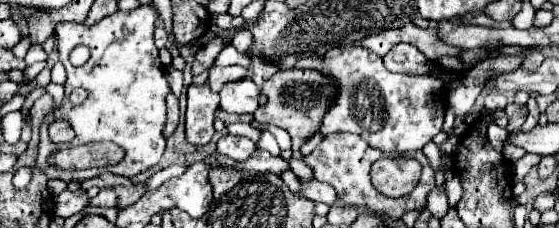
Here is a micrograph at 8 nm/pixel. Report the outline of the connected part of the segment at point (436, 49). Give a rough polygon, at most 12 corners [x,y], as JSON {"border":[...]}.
{"border":[[414,23],[396,29],[396,43],[408,41],[434,61],[454,55],[456,47],[442,43],[434,27],[420,29]]}

